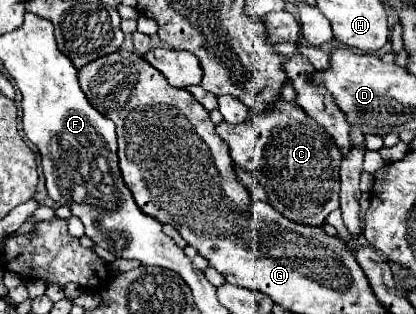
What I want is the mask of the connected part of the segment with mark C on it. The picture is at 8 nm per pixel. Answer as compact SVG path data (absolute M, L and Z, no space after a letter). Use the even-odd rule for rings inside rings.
M281 98L275 102L275 110L261 116L251 116L245 124L237 126L221 122L215 132L229 146L231 160L237 168L243 168L251 174L265 168L263 190L269 198L269 204L279 214L301 224L321 226L327 214L339 208L341 152L331 136L319 124L315 124L315 120L311 120L297 104L285 102Z

